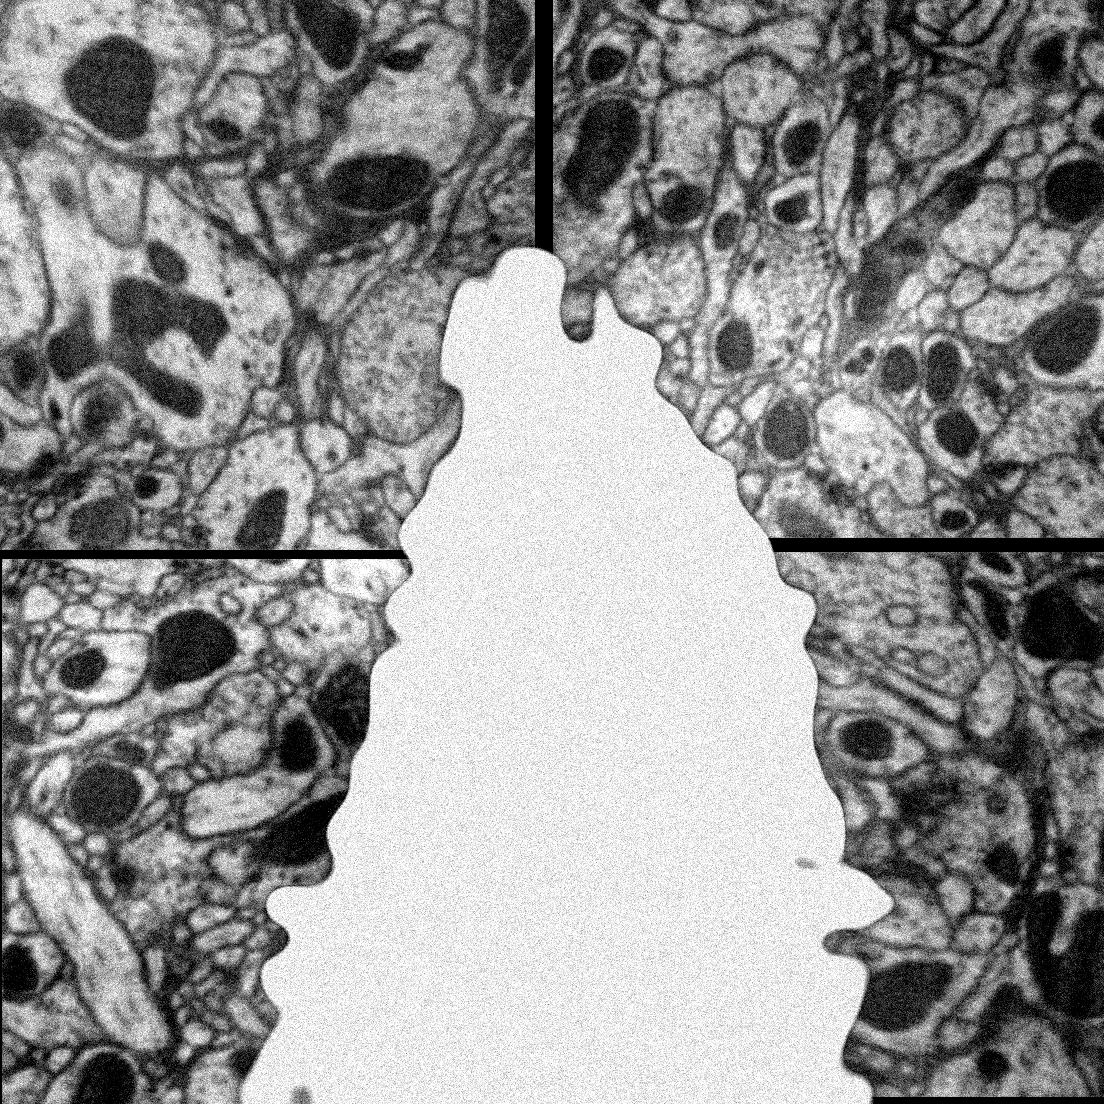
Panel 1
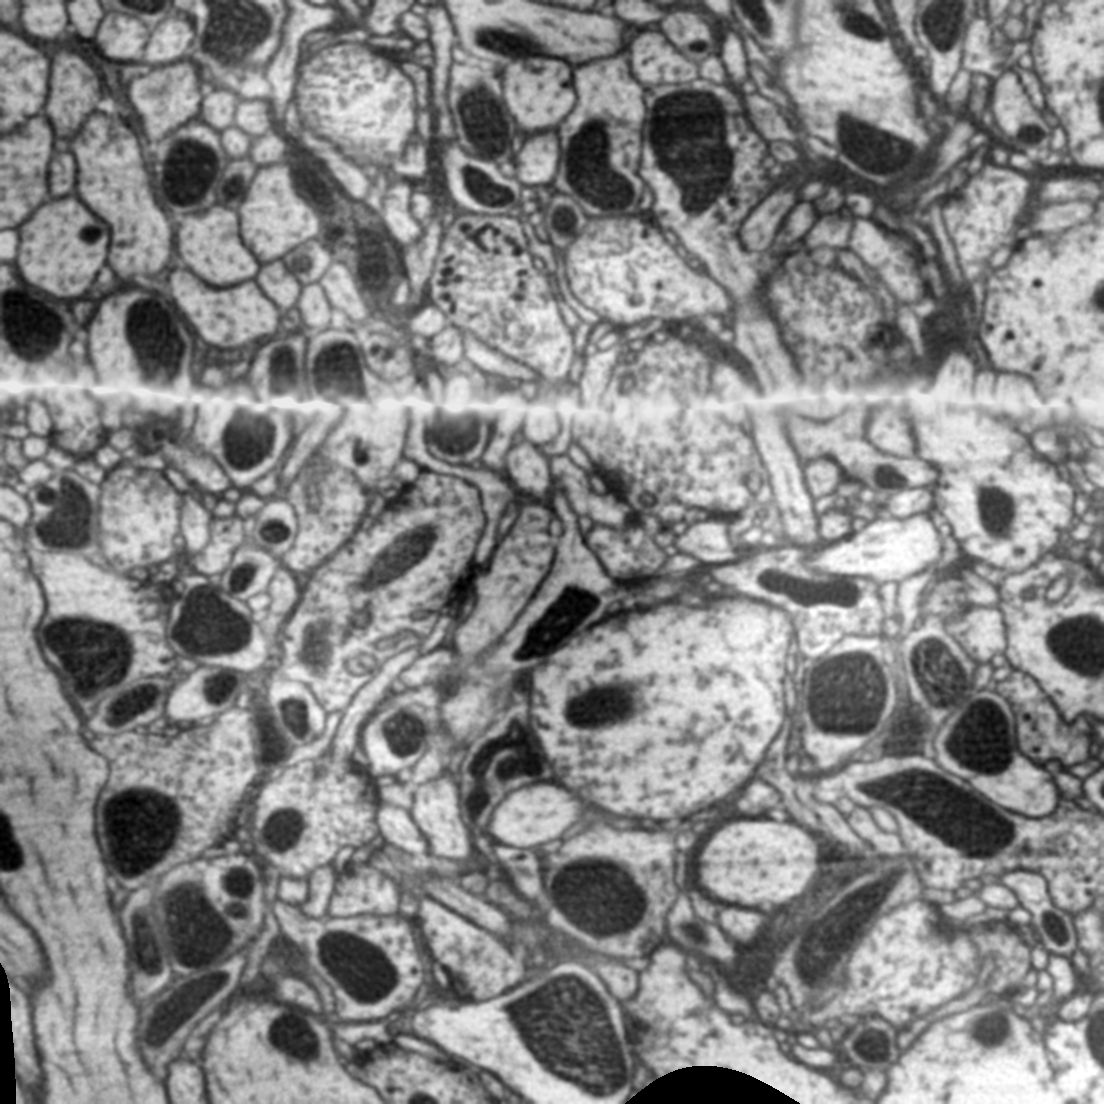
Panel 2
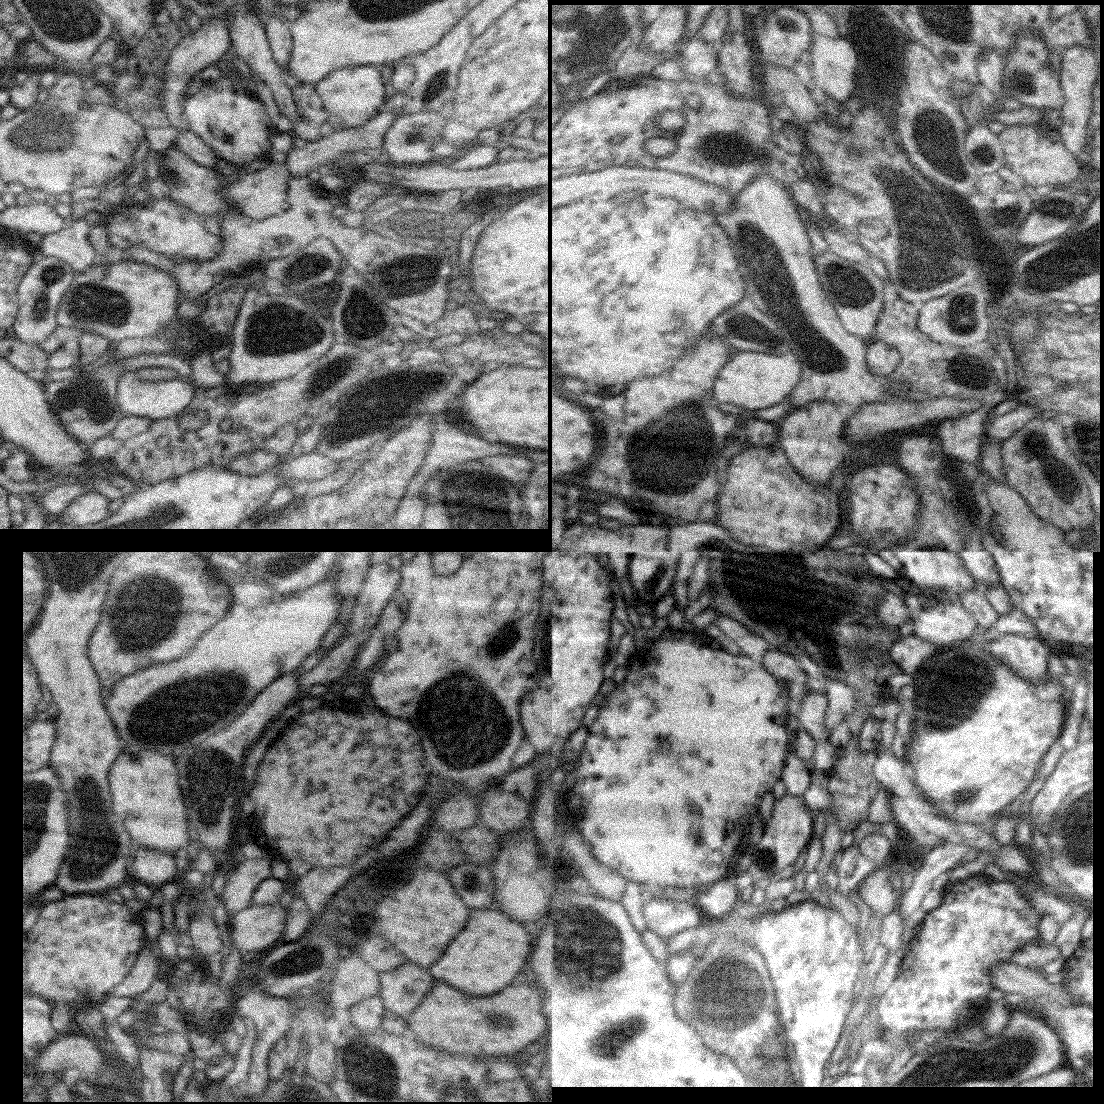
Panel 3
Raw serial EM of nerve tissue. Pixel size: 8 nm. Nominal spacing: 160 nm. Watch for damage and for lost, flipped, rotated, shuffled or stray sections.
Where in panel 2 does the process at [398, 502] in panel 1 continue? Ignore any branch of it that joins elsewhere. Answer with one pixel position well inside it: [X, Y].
[821, 478]

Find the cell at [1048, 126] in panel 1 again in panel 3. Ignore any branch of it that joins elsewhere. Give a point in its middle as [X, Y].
[506, 814]

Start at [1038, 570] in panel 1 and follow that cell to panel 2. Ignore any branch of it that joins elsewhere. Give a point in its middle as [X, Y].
[194, 518]

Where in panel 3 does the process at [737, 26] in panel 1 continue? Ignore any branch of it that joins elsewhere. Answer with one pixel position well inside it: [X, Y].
[162, 597]

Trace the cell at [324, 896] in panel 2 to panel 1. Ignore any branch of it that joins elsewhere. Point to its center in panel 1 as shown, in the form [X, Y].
[956, 894]

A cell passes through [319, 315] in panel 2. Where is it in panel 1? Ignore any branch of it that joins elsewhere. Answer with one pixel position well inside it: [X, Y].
[933, 308]

